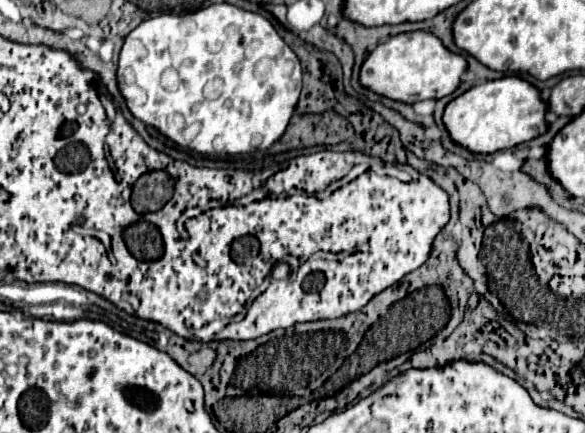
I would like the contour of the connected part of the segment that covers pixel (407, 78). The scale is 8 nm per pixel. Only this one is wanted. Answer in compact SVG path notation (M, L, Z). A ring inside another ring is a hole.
M425 30L405 32L379 44L369 58L363 62L359 72L359 82L391 100L415 104L429 98L443 98L455 92L461 84L461 74L467 70L467 60L461 54L451 52L443 42Z

